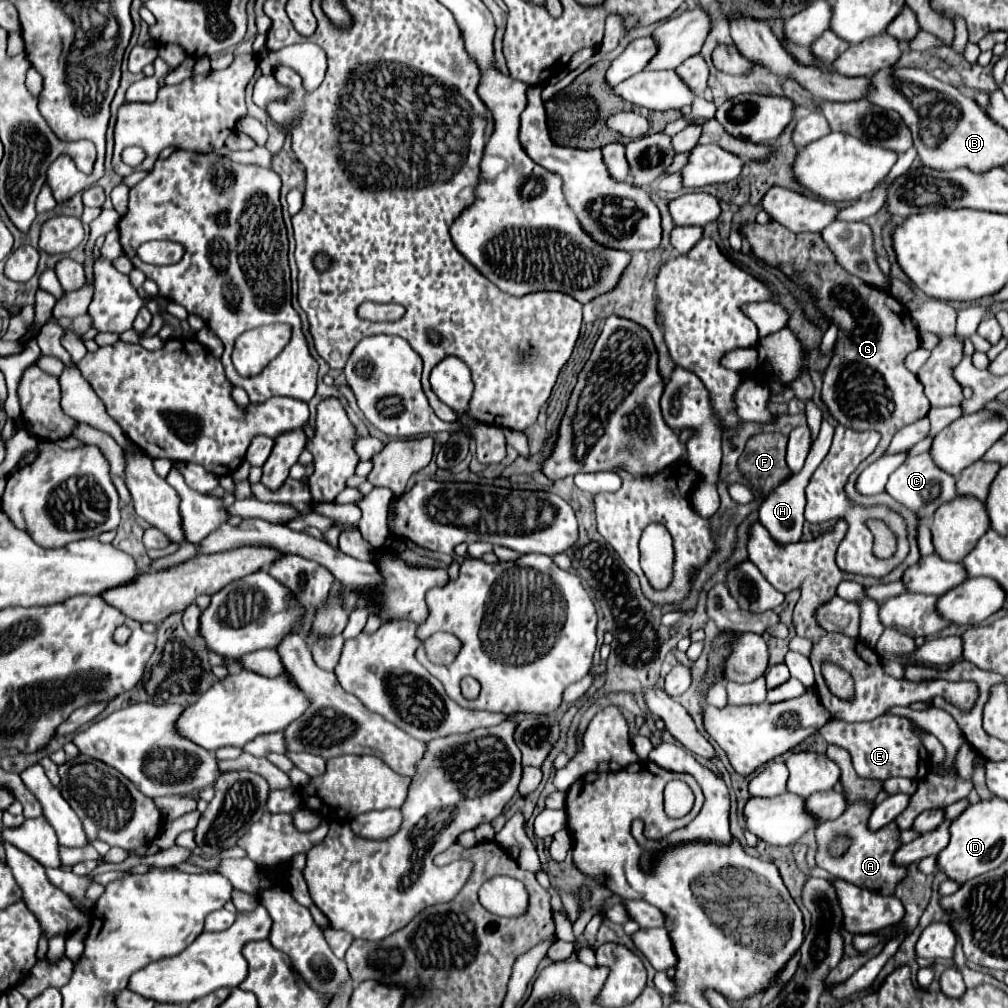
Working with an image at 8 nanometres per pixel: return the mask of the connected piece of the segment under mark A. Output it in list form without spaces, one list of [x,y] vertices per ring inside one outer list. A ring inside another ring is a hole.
[[[853,803],[839,818],[821,823],[815,831],[817,863],[825,871],[833,873],[835,877],[839,877],[847,883],[853,883],[857,887],[863,887],[863,889],[869,889],[869,891],[875,891],[881,895],[891,895],[895,891],[895,885],[905,877],[905,867],[893,867],[893,851],[895,851],[895,847],[899,847],[899,839],[897,839],[899,829],[889,823],[889,827],[881,827],[881,831],[871,833],[867,829],[867,817],[871,815],[871,809],[873,809],[873,805],[865,807],[865,803]],[[847,833],[853,839],[851,849],[843,857],[837,857],[837,859],[829,857],[827,852],[833,839],[839,834],[847,835]]]

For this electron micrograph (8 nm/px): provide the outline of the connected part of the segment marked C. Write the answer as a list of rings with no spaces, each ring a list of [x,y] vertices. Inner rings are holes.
[[[921,453],[915,457],[907,457],[891,475],[885,485],[885,491],[903,507],[915,513],[919,521],[931,519],[939,505],[955,499],[955,477],[947,475],[945,471],[937,469],[935,463],[929,459],[929,453]]]

